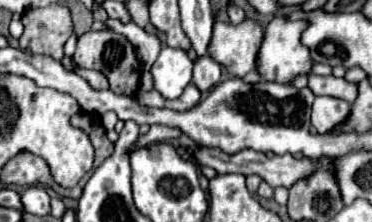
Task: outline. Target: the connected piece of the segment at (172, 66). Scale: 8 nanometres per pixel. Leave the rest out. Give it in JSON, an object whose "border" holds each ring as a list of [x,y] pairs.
{"border":[[[162,48],[150,68],[154,90],[164,98],[178,98],[192,80],[192,60],[180,48]]]}

